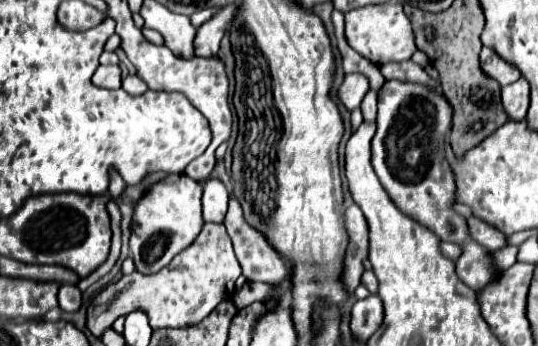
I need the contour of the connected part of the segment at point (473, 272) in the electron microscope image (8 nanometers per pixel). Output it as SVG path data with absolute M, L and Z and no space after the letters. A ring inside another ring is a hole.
M387 80L379 90L377 132L371 142L371 162L379 182L405 216L429 228L443 242L461 244L463 254L455 264L457 276L473 290L479 290L491 282L497 272L491 266L489 250L469 238L465 218L451 210L451 204L455 202L455 180L443 154L451 116L453 110L441 92L417 84Z

